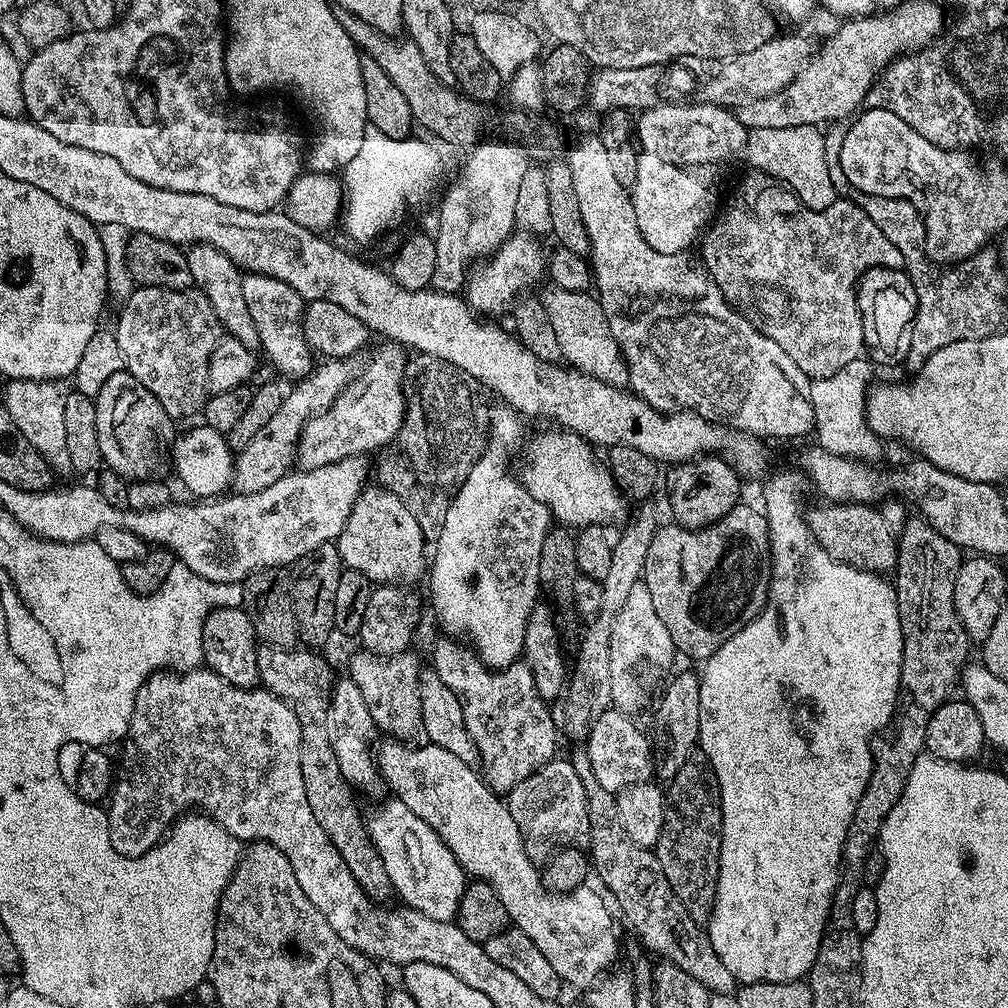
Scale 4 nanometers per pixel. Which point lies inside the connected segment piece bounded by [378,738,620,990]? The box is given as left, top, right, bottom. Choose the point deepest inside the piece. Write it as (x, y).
(575, 931)

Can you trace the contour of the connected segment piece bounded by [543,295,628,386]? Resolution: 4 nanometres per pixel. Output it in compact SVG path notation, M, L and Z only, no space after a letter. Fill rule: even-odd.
M591 295L588 300L543 300L546 314L550 314L550 326L554 326L554 335L558 337L560 355L571 367L585 372L607 384L624 386L628 384L628 365L620 352L614 334L606 322L599 299Z

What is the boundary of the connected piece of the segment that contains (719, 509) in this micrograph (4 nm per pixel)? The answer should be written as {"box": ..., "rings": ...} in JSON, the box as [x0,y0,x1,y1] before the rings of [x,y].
{"box":[666,454,741,528],"rings":[[[705,454],[694,460],[683,460],[666,476],[666,495],[671,508],[671,519],[684,528],[705,528],[718,518],[730,514],[736,504],[741,503],[741,473],[723,455]]]}

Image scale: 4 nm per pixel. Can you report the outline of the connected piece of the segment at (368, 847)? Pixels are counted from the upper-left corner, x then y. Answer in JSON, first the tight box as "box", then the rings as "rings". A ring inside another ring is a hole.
{"box":[257,646,393,902],"rings":[[[271,646],[257,647],[258,670],[260,671],[259,683],[269,692],[273,692],[279,700],[284,700],[294,710],[298,718],[298,726],[302,730],[302,742],[300,743],[300,761],[302,762],[302,778],[306,782],[306,798],[310,802],[310,810],[314,810],[314,818],[318,818],[318,826],[326,830],[330,842],[342,854],[342,862],[350,866],[358,886],[367,896],[371,896],[377,902],[387,901],[387,896],[393,895],[392,883],[386,874],[386,866],[374,846],[371,836],[368,835],[368,826],[365,817],[360,817],[356,809],[356,800],[352,797],[353,785],[344,777],[344,771],[340,769],[340,757],[336,754],[336,747],[332,745],[332,734],[330,731],[330,705],[332,702],[332,690],[334,687],[334,675],[332,668],[319,655],[316,650],[309,650],[300,646],[295,650],[292,648],[278,648]]]}

